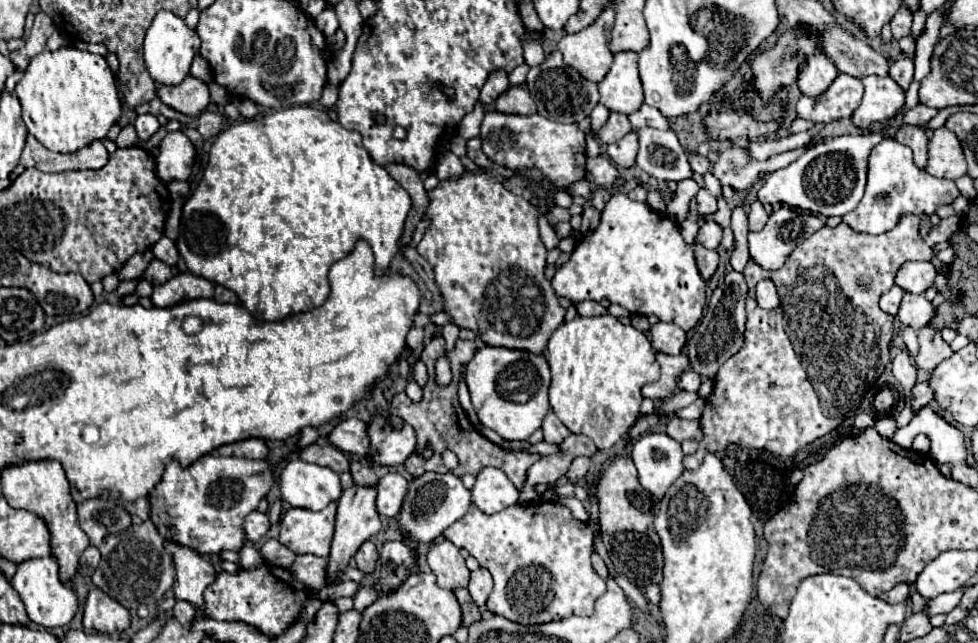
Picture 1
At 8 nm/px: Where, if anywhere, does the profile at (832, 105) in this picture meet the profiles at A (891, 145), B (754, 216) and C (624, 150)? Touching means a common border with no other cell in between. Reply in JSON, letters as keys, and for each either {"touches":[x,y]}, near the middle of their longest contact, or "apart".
{"A":"apart","B":"apart","C":"apart"}

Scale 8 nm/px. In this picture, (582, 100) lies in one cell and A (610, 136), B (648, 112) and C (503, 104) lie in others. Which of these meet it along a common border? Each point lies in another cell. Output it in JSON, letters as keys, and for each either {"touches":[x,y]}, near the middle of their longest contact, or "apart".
{"A":"apart","B":"apart","C":{"touches":[531,97]}}

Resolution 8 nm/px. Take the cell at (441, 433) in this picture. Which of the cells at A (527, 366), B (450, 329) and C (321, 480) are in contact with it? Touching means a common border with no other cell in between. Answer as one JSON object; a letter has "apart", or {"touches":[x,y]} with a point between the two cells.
{"A":{"touches":[468,363]},"B":{"touches":[454,344]},"C":"apart"}

